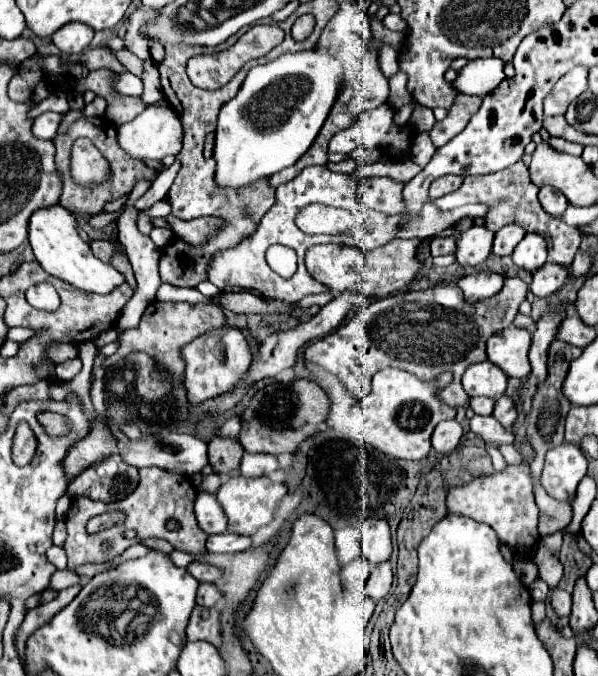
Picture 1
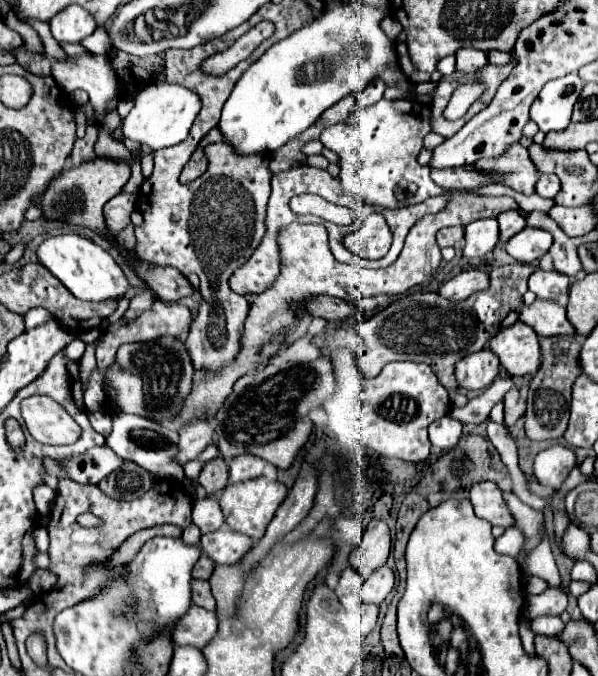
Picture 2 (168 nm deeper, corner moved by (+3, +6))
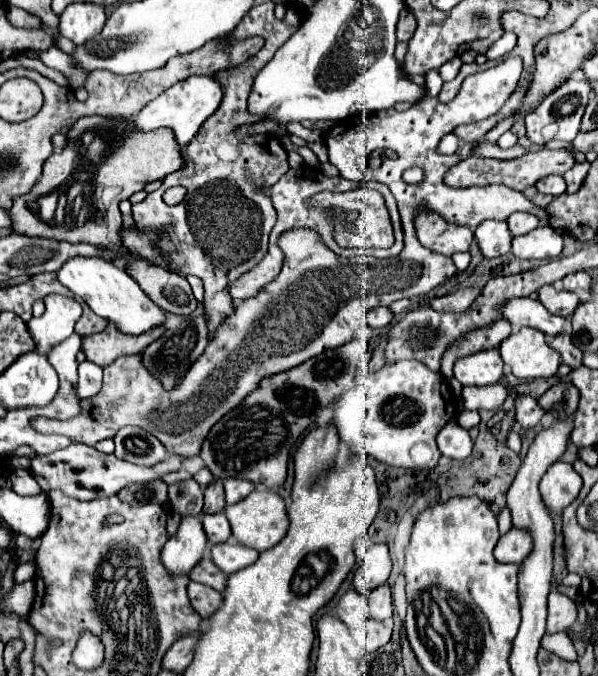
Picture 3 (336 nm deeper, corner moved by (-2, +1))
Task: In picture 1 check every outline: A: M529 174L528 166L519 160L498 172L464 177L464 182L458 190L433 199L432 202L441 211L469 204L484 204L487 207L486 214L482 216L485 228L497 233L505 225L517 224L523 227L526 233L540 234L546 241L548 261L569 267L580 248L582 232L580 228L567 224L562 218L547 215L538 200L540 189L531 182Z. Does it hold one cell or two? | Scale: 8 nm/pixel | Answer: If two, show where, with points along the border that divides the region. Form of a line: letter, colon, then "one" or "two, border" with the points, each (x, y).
A: one

